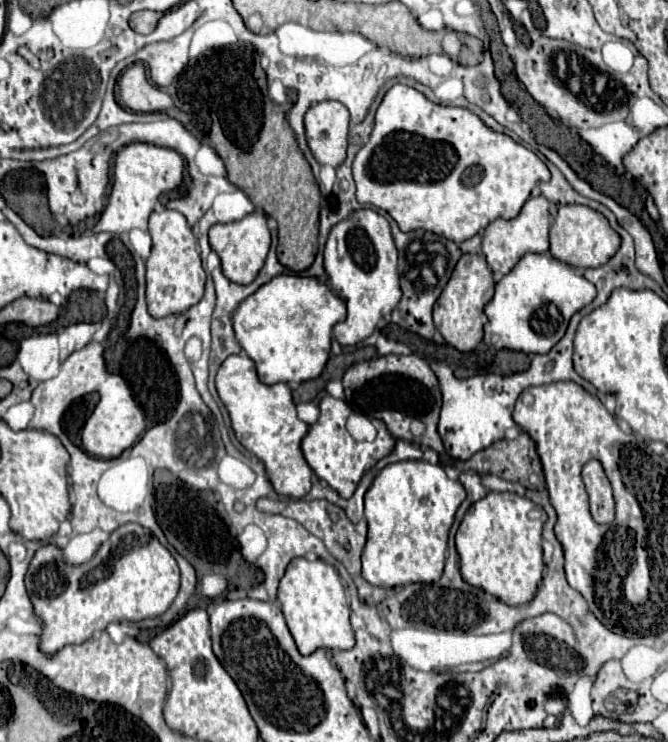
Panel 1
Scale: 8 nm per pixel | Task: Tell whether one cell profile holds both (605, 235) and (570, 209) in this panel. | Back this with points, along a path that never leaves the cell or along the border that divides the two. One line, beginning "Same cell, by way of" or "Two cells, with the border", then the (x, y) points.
Same cell, by way of (602, 225)

